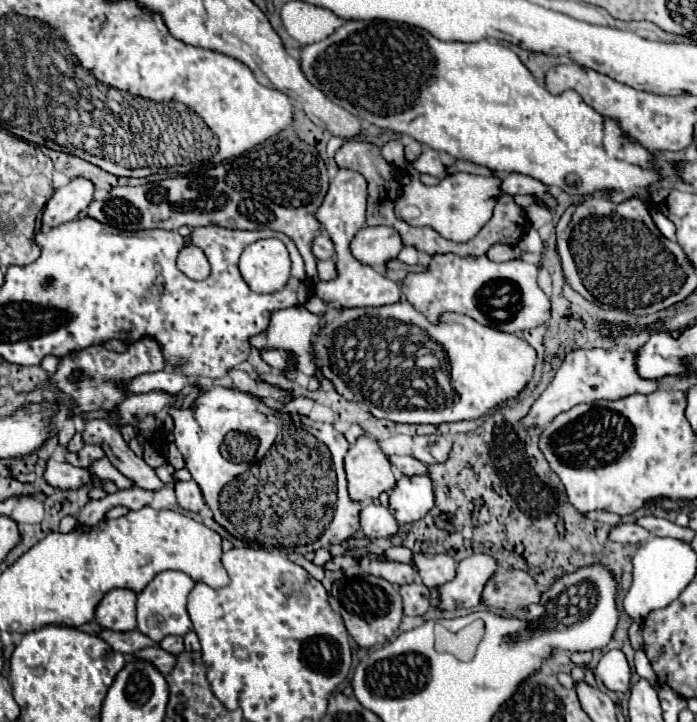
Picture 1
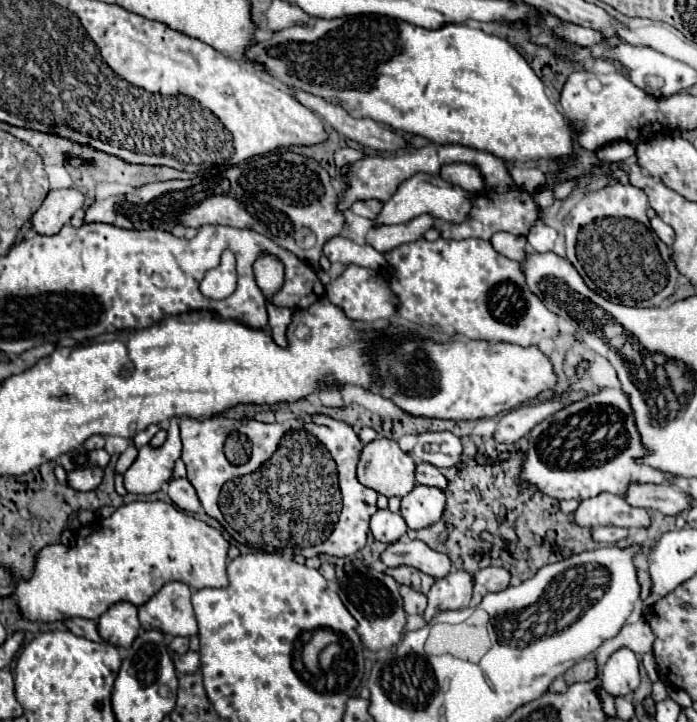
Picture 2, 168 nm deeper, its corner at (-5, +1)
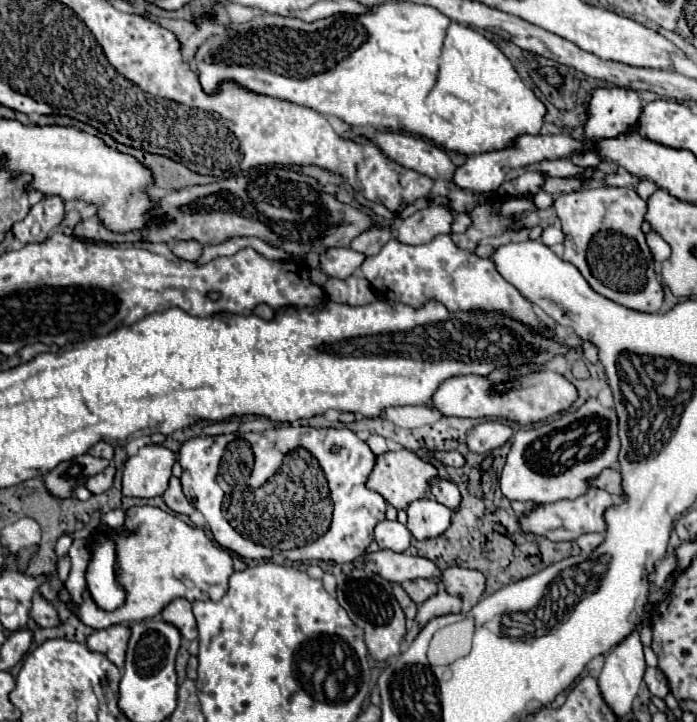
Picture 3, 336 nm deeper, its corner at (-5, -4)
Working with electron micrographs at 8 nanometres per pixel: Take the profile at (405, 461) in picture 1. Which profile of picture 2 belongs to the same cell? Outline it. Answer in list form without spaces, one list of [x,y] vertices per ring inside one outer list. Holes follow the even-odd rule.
[[[417,463],[415,475],[417,475],[417,481],[419,481],[421,485],[437,487],[437,489],[441,489],[441,491],[445,491],[445,487],[447,487],[445,475],[443,475],[435,465],[431,465],[431,463]]]

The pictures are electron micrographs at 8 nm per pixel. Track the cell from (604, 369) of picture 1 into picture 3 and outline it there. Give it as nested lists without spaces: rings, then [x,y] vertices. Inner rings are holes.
[[[491,420],[491,422],[483,422],[479,424],[473,434],[467,438],[467,444],[473,452],[479,452],[479,454],[487,454],[495,448],[501,448],[509,438],[513,436],[513,428],[503,424],[503,422],[497,422],[497,420]]]

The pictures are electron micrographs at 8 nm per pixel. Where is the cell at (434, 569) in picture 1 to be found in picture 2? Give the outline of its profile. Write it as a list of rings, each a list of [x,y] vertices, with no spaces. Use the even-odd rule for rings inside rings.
[[[407,537],[387,545],[379,557],[385,567],[415,567],[435,579],[445,577],[451,571],[451,561],[447,555],[429,549],[423,541],[411,541]]]

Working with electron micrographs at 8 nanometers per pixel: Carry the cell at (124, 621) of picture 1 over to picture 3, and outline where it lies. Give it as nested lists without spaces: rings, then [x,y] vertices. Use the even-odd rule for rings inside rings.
[[[113,624],[109,628],[95,630],[87,638],[87,646],[93,652],[105,654],[113,664],[117,664],[121,668],[123,660],[125,660],[125,650],[127,650],[129,636],[131,636],[131,628],[129,626],[125,626],[125,624]]]

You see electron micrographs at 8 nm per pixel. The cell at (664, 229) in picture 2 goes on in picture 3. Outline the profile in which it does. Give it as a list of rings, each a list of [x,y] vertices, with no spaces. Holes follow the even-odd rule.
[[[651,230],[647,234],[647,244],[649,244],[649,248],[651,248],[653,256],[655,256],[655,262],[665,262],[671,256],[671,246],[655,230]]]

